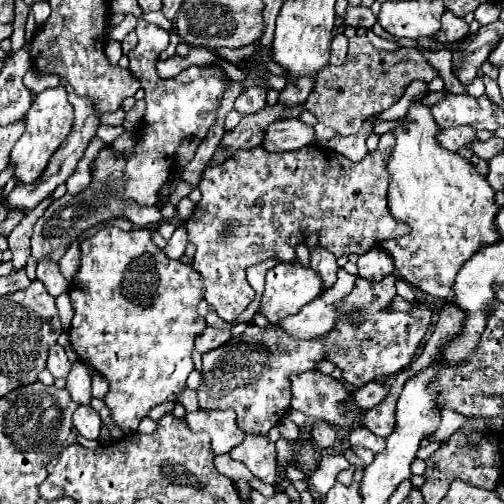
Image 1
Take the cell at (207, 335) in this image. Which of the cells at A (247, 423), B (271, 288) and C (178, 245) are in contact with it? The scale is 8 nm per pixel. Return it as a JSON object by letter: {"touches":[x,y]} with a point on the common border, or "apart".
{"A":{"touches":[217,347]},"B":"apart","C":"apart"}

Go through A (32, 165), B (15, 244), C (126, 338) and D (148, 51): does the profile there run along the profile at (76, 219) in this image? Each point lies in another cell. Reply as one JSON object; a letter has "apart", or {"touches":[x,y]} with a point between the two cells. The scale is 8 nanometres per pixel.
{"A":"apart","B":{"touches":[34,226]},"C":{"touches":[143,227]},"D":{"touches":[124,189]}}

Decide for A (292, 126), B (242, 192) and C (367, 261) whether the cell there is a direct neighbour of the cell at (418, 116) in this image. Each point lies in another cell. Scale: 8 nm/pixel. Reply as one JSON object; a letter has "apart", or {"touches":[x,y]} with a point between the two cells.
{"A":"apart","B":{"touches":[387,197]},"C":{"touches":[390,257]}}

